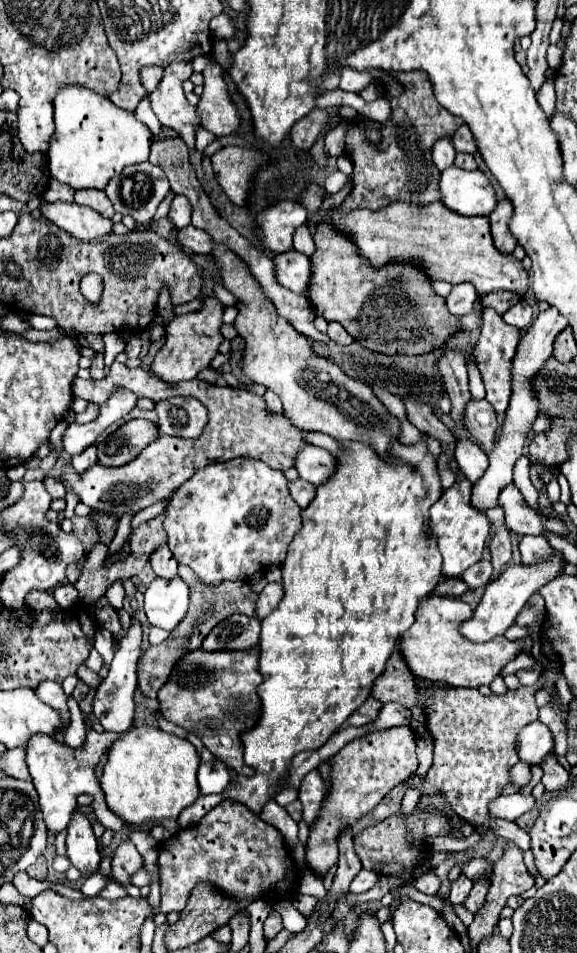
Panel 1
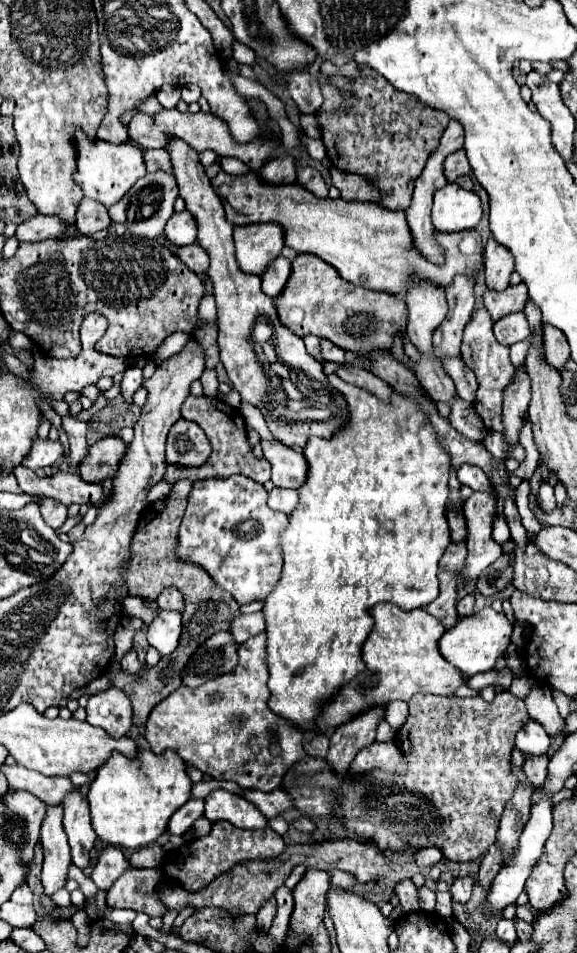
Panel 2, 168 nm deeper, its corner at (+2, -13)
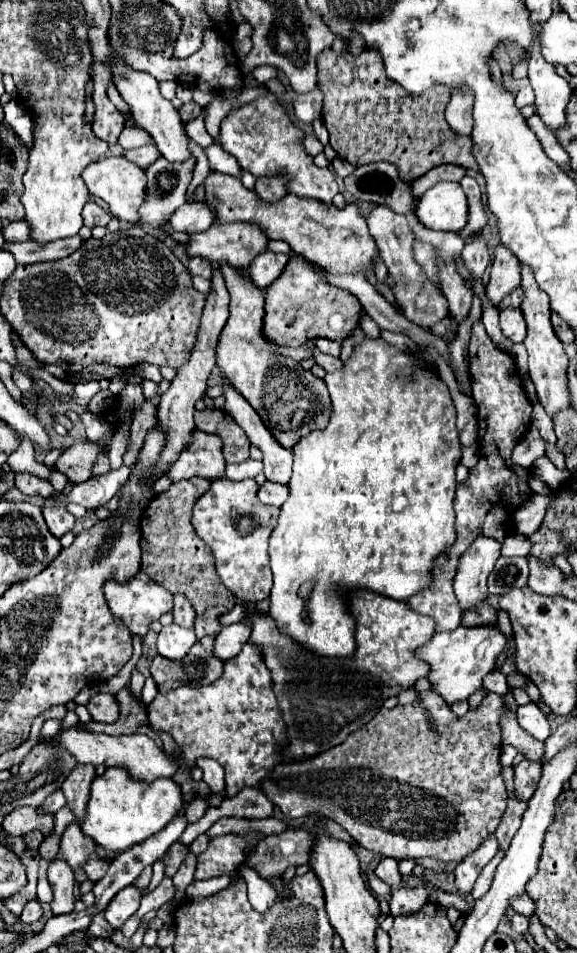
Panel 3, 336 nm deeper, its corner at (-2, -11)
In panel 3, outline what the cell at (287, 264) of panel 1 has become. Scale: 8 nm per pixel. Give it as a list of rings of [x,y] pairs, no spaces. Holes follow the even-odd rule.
[[[265,250],[261,256],[257,256],[257,260],[253,260],[253,264],[249,264],[247,274],[253,284],[257,284],[259,288],[267,288],[283,272],[287,262],[287,254],[275,254],[271,250]]]

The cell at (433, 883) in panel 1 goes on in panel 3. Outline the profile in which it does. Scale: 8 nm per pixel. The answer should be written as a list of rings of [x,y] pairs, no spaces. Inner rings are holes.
[[[383,858],[383,860],[377,864],[375,874],[377,874],[379,880],[383,880],[383,882],[389,884],[389,886],[395,886],[395,884],[401,882],[401,874],[399,874],[399,870],[397,870],[397,860],[393,860],[393,858]]]

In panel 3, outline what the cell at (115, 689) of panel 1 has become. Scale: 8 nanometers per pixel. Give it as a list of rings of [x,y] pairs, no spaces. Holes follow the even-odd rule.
[[[95,694],[91,696],[87,710],[91,714],[91,718],[95,722],[105,722],[105,724],[113,724],[119,718],[119,706],[115,696],[111,694]]]

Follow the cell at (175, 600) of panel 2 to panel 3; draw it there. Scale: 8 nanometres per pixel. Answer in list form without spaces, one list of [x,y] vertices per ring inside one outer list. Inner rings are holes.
[[[175,596],[175,606],[173,606],[173,618],[179,626],[185,628],[193,628],[195,622],[195,612],[193,606],[189,604],[189,600],[185,596]]]

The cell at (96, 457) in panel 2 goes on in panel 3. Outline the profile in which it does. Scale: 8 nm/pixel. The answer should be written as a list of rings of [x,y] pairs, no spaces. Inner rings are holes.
[[[75,442],[69,446],[59,460],[55,462],[55,470],[63,472],[73,484],[89,480],[91,464],[101,456],[101,448],[95,442]]]

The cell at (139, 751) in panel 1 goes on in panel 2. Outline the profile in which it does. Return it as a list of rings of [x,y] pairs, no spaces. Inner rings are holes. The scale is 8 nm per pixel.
[[[137,750],[137,758],[125,758],[121,752],[113,752],[105,764],[97,768],[97,778],[89,788],[89,806],[91,806],[91,824],[95,834],[113,846],[123,848],[143,848],[155,842],[161,834],[167,832],[169,818],[191,798],[191,778],[187,776],[185,762],[173,754],[173,750],[165,750],[165,754],[153,754],[151,750]]]

